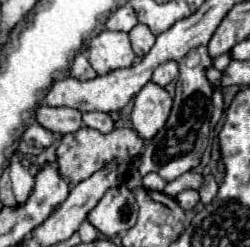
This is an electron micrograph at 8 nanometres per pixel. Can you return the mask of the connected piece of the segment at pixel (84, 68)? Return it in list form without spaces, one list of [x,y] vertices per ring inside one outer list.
[[[79,53],[79,55],[75,57],[75,61],[73,61],[73,67],[71,67],[71,77],[75,77],[75,79],[81,79],[81,81],[97,77],[97,73],[93,71],[93,67],[89,65],[89,61],[87,61],[87,57],[85,57],[83,53]]]

